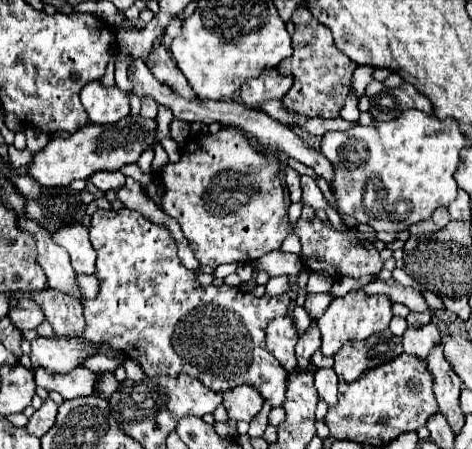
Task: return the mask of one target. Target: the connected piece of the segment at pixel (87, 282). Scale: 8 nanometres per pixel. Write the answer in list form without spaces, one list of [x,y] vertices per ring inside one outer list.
[[[78,274],[76,276],[76,282],[78,282],[78,288],[80,288],[80,294],[84,298],[94,298],[98,294],[98,282],[94,276],[86,276],[86,274]]]

